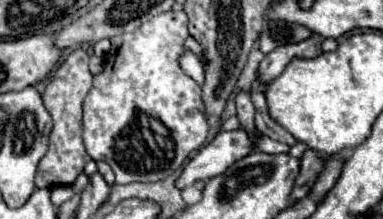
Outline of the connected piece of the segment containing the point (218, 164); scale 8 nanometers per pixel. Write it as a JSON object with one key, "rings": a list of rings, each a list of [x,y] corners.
{"rings":[[[242,129],[236,131],[224,131],[218,133],[214,137],[214,141],[210,141],[206,147],[202,147],[182,169],[182,175],[178,177],[178,183],[174,183],[178,189],[186,189],[190,185],[194,185],[196,181],[208,181],[216,175],[222,175],[232,163],[236,163],[238,159],[246,157],[248,153],[252,153],[252,139],[248,137],[248,133],[244,133]]]}

